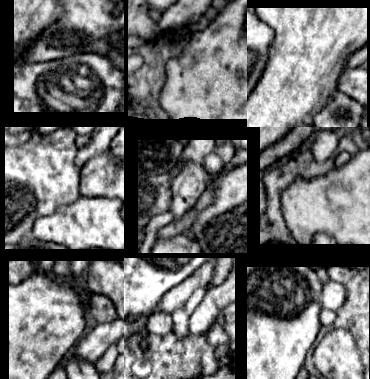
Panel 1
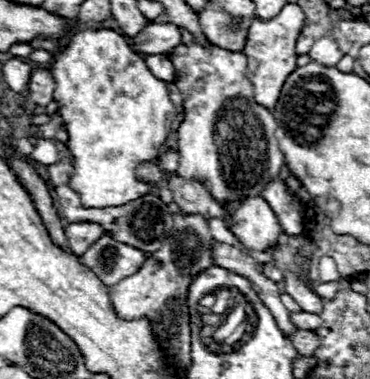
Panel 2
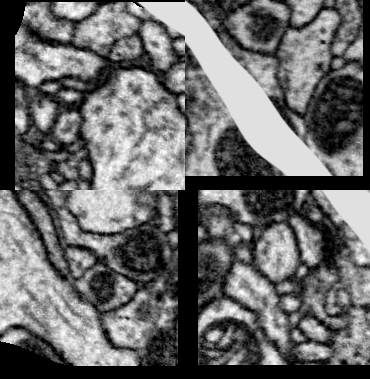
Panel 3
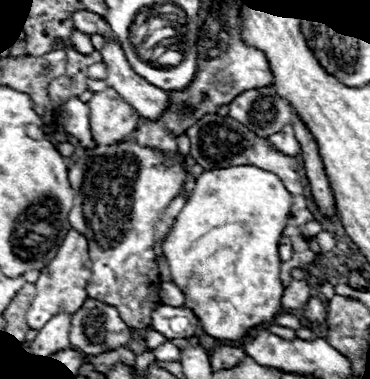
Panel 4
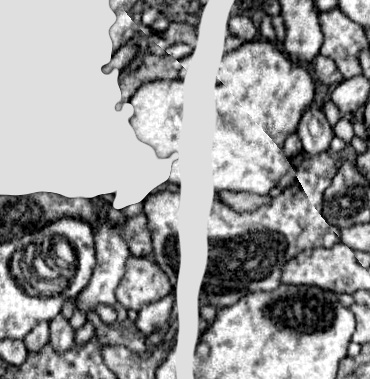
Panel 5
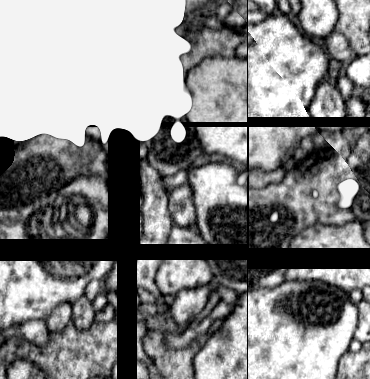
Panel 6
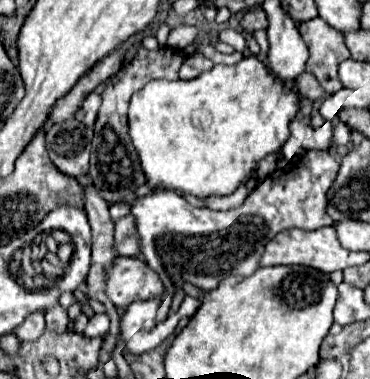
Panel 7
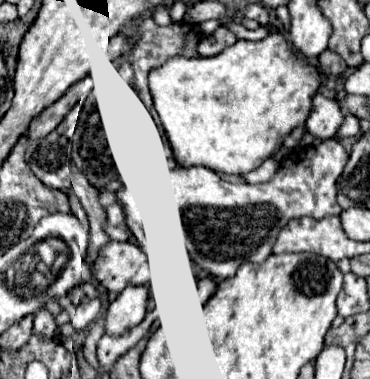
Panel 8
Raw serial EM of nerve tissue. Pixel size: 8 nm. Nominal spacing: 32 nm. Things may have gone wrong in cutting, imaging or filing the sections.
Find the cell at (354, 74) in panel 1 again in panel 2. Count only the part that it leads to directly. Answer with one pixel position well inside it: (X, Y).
(82, 235)

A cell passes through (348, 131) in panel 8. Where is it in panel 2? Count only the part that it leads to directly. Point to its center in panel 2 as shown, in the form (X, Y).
(150, 8)

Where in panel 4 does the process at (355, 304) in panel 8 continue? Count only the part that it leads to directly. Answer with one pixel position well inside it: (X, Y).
(0, 288)

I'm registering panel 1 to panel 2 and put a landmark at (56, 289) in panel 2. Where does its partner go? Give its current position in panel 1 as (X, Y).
(299, 69)

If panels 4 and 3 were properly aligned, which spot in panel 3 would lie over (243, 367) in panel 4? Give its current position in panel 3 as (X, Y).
(108, 44)

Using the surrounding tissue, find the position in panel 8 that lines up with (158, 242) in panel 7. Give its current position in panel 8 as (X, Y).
(187, 215)

